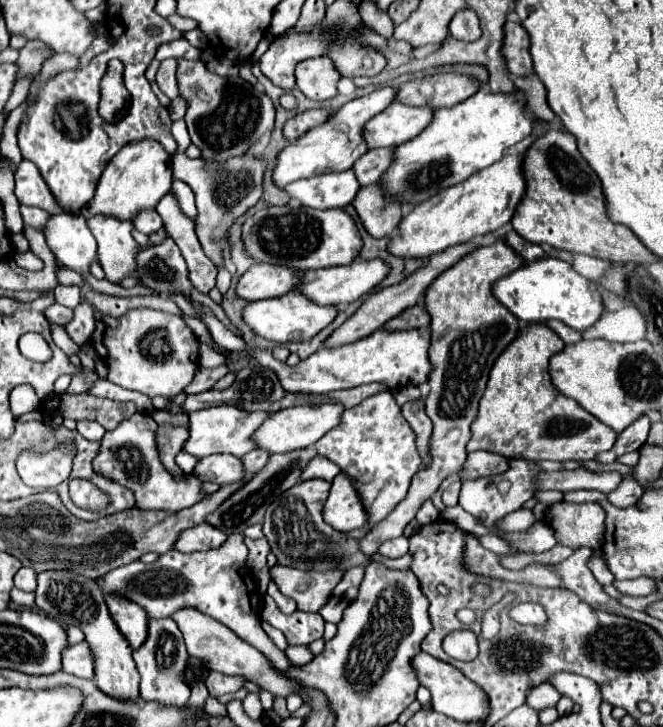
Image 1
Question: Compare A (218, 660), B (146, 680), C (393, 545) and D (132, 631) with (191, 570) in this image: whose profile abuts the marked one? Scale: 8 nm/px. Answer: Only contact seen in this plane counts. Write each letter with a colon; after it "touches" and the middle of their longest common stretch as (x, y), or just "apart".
A: touches (233, 632)
B: touches (159, 617)
C: apart
D: touches (131, 600)

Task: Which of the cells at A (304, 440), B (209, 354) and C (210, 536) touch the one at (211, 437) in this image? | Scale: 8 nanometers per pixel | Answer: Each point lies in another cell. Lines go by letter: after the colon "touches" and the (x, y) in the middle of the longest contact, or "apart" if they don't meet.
A: touches (255, 431)
B: apart
C: apart

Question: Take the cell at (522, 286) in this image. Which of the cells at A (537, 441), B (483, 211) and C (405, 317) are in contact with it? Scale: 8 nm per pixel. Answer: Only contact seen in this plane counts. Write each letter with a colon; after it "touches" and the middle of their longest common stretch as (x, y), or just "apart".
A: touches (532, 321)
B: apart
C: apart

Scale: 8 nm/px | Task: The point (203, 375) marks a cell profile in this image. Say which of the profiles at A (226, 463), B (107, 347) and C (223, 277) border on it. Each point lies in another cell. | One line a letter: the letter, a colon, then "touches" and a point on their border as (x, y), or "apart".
A: apart
B: touches (192, 380)
C: apart

